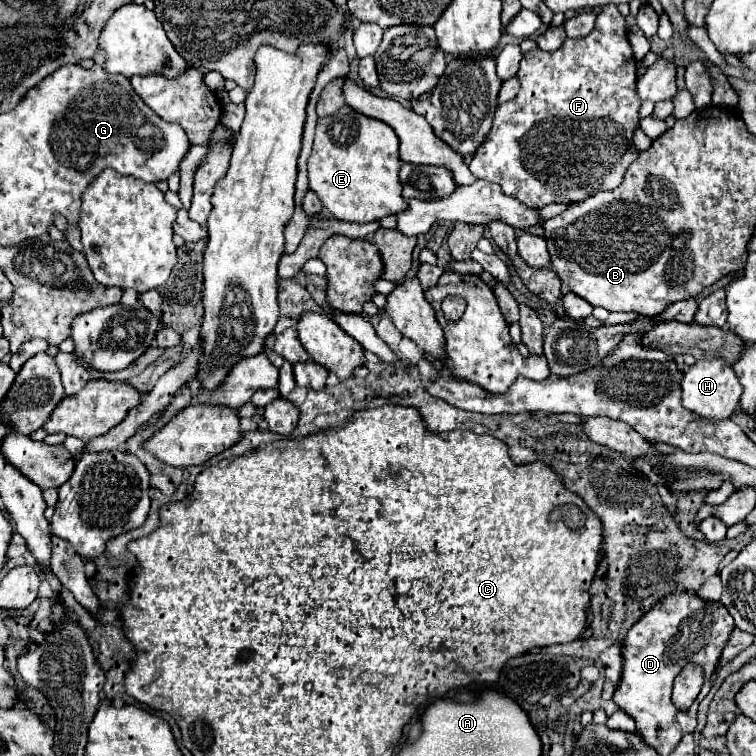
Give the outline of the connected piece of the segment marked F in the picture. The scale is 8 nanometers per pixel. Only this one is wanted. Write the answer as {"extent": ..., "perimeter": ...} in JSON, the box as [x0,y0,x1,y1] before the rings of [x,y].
{"extent":[470,5,640,209],"perimeter":[[[606,5],[606,7],[602,7],[602,11],[600,11],[600,15],[596,19],[596,25],[594,25],[590,35],[580,37],[580,39],[566,39],[562,43],[562,47],[552,51],[552,53],[546,53],[542,49],[532,49],[532,51],[524,53],[524,57],[520,61],[520,71],[518,71],[520,91],[518,91],[518,95],[514,99],[502,103],[496,109],[494,125],[490,129],[488,141],[478,147],[478,151],[476,151],[476,155],[474,155],[472,163],[470,163],[472,175],[476,179],[486,179],[486,181],[498,183],[506,195],[516,197],[518,201],[522,201],[530,209],[540,209],[540,207],[546,207],[550,203],[584,201],[586,197],[594,195],[598,189],[614,189],[614,187],[618,187],[618,183],[622,183],[624,171],[628,169],[628,165],[638,155],[638,149],[632,143],[632,133],[638,127],[638,109],[640,109],[640,103],[638,103],[638,97],[636,97],[636,79],[638,79],[638,75],[636,75],[636,61],[630,61],[632,59],[632,49],[630,49],[630,43],[626,39],[626,33],[628,33],[626,31],[626,21],[618,13],[616,5]]]}

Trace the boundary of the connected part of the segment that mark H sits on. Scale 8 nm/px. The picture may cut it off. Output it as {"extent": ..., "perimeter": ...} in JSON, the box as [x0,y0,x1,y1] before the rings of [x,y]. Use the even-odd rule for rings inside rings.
{"extent":[680,357,742,419],"perimeter":[[[720,357],[702,359],[690,365],[680,385],[682,385],[682,405],[704,419],[728,419],[736,411],[742,395],[742,385],[738,383],[734,369],[726,363],[726,359]]]}

